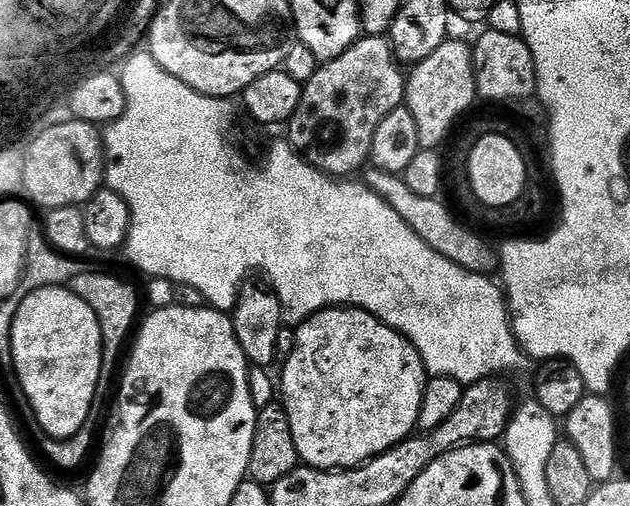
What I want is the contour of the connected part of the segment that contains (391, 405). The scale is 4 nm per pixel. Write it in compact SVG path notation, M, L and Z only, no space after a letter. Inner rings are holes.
M324 308L308 317L296 328L296 345L283 363L284 377L280 380L280 392L284 395L282 403L290 418L294 446L307 467L319 468L321 472L359 468L395 444L409 439L421 423L424 388L430 379L424 359L401 332L394 331L377 316L360 308Z

